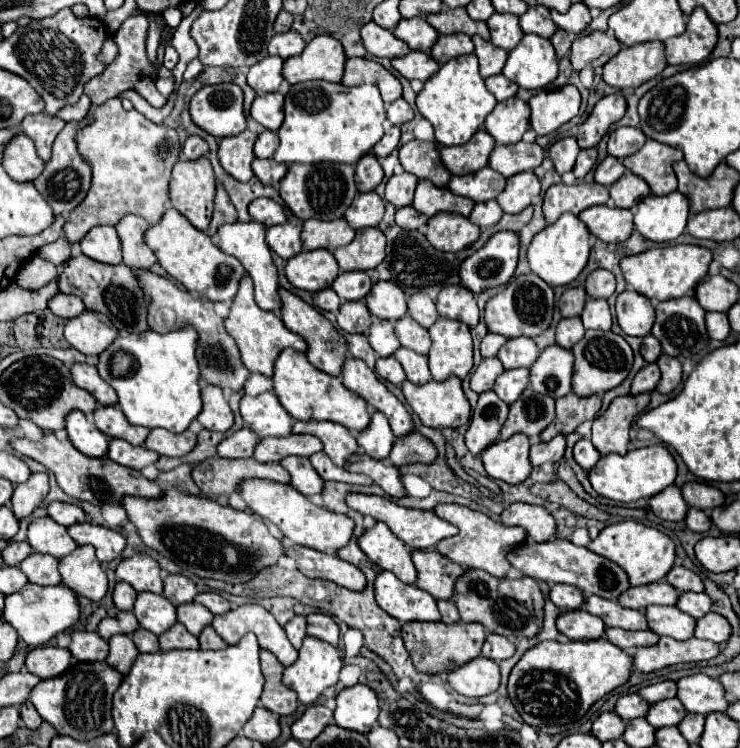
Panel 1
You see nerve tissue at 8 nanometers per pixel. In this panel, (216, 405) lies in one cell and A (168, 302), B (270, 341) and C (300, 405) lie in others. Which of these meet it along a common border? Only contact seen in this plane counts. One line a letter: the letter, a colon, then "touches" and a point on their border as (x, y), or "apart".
A: touches (216, 385)
B: apart
C: apart

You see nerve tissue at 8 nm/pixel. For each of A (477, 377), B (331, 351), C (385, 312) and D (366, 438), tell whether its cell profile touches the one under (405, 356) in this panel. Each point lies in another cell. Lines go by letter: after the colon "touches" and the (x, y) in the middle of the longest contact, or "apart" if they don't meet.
A: apart
B: apart
C: apart
D: apart

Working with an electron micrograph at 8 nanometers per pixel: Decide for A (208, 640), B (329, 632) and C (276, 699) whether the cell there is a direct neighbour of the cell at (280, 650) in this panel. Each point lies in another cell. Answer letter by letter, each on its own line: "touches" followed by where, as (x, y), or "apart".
A: touches (219, 635)
B: apart
C: touches (275, 656)

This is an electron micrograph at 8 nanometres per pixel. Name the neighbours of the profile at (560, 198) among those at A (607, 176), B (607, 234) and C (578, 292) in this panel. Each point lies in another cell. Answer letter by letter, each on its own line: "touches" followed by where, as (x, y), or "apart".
A: touches (601, 184)
B: touches (593, 206)
C: apart

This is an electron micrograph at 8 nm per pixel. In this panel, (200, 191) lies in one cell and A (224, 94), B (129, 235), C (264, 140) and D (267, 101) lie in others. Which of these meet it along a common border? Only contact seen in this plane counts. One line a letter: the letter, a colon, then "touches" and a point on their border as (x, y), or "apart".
A: apart
B: apart
C: apart
D: apart

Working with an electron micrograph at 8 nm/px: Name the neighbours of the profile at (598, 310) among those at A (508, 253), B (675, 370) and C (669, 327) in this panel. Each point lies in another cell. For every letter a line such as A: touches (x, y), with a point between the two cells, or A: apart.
A: apart
B: apart
C: apart

